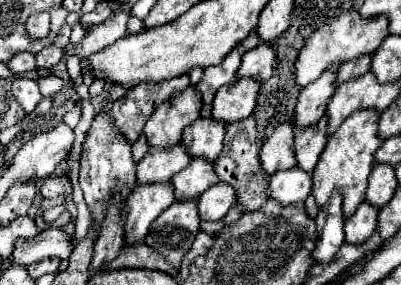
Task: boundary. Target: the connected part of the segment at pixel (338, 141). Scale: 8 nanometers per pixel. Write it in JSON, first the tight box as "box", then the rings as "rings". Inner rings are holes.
{"box":[312,111,384,217],"rings":[[[356,111],[346,119],[336,133],[330,135],[328,145],[324,153],[320,155],[320,161],[314,169],[314,185],[312,185],[312,195],[316,197],[318,205],[322,207],[326,199],[330,199],[332,191],[340,191],[344,197],[344,215],[350,217],[356,207],[366,199],[366,187],[368,187],[368,177],[374,163],[374,153],[378,147],[384,143],[384,139],[378,139],[378,111]]]}

